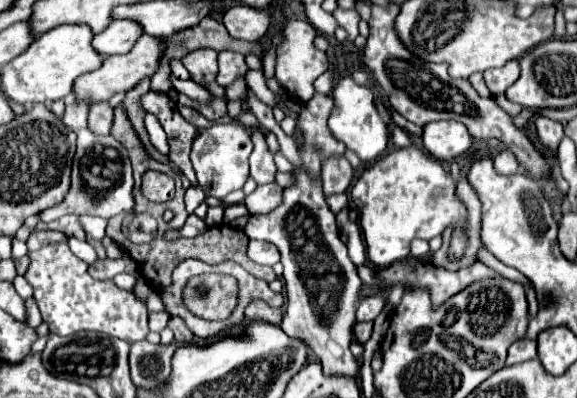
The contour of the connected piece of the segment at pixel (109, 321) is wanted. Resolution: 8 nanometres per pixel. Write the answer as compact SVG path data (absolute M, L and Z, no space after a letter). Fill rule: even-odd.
M54 242L30 252L30 268L24 278L34 288L34 300L52 334L72 336L90 330L120 338L128 344L140 342L148 334L146 304L134 292L118 288L112 280L94 280L88 274L88 264L70 252L68 242Z

